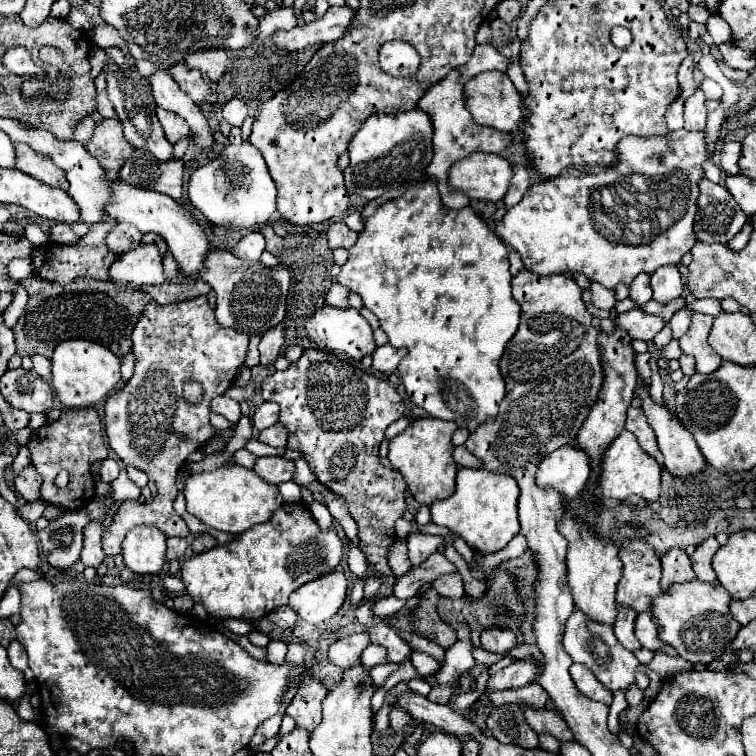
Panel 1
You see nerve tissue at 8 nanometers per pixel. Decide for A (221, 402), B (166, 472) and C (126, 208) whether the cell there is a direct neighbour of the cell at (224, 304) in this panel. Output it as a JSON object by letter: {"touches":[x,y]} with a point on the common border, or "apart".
{"A":"apart","B":{"touches":[229,327]},"C":{"touches":[204,263]}}

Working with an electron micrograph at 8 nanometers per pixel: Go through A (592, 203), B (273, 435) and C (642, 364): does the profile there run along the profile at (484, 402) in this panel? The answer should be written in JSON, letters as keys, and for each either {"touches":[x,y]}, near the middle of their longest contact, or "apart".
{"A":{"touches":[500,239]},"B":"apart","C":"apart"}

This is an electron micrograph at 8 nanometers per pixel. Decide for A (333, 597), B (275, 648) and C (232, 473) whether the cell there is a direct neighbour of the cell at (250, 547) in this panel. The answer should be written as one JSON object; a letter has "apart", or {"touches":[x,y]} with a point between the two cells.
{"A":{"touches":[307,584]},"B":"apart","C":{"touches":[259,524]}}

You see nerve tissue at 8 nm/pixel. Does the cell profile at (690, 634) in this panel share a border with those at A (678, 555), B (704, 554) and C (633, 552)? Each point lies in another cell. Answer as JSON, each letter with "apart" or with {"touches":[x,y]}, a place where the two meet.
{"A":{"touches":[678,582]},"B":{"touches":[705,581]},"C":{"touches":[653,599]}}

